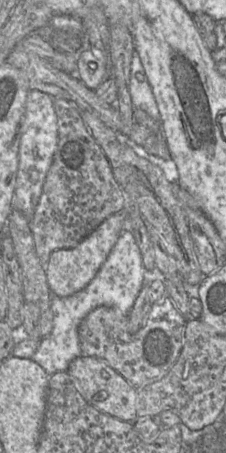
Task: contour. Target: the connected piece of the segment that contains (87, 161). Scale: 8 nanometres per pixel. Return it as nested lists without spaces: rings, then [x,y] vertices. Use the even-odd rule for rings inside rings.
[[[63,98],[54,99],[54,108],[57,115],[58,144],[40,200],[30,219],[36,254],[45,267],[53,251],[75,247],[109,216],[124,211],[124,196],[114,179],[110,163],[89,132],[80,110]]]

